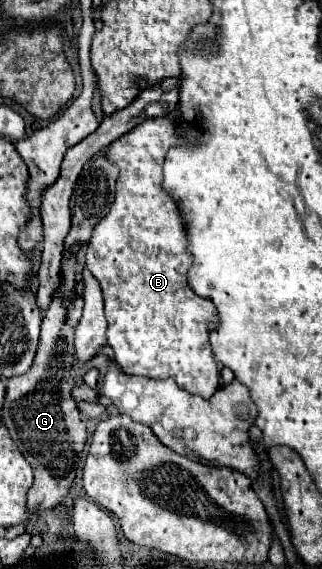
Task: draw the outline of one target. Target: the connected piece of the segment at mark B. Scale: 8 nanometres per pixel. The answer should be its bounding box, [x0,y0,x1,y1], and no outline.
[87,116,219,398]

